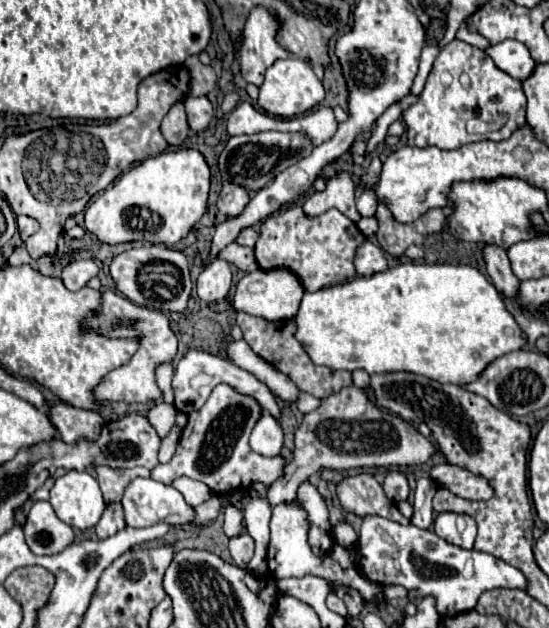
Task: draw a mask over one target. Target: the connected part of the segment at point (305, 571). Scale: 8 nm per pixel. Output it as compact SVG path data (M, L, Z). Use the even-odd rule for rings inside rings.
M288 501L288 503L280 503L274 513L272 513L272 521L270 521L270 545L268 545L268 569L276 579L282 577L304 577L304 575L316 575L326 579L328 583L332 583L332 589L336 587L352 587L356 589L362 599L368 605L374 605L378 609L382 609L386 605L386 599L382 595L382 589L378 583L372 583L370 579L364 579L364 575L360 575L358 569L340 569L340 565L330 559L330 557L316 557L312 553L312 549L308 547L308 513L304 511L304 507L300 507L300 503Z

